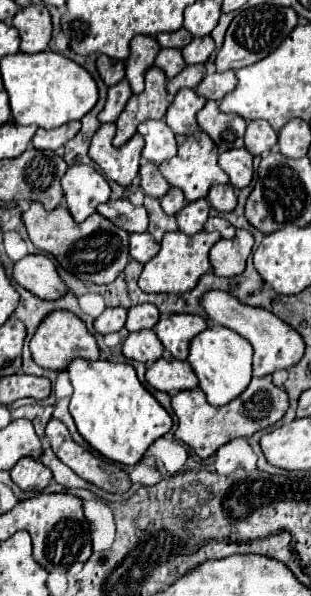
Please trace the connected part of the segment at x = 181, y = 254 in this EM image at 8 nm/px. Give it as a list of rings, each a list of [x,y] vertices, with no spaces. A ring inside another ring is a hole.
[[[180,230],[166,232],[162,242],[160,242],[160,252],[148,264],[144,264],[144,270],[138,278],[138,286],[144,292],[166,292],[166,294],[188,292],[192,286],[196,286],[198,278],[210,270],[208,252],[210,252],[212,244],[216,244],[218,240],[220,240],[218,232],[210,234],[210,232],[202,230],[194,236],[186,236]]]

